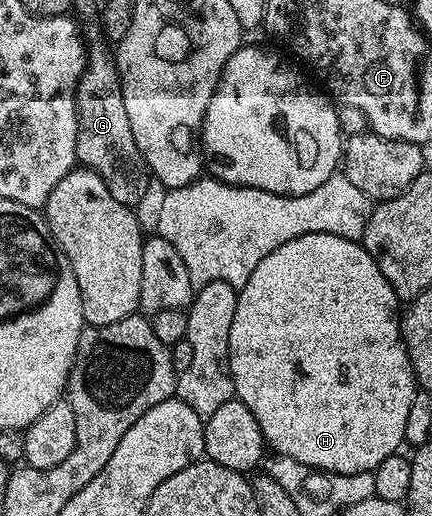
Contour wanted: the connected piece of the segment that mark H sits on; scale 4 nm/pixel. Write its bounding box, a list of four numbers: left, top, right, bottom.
[230,233,416,477]

